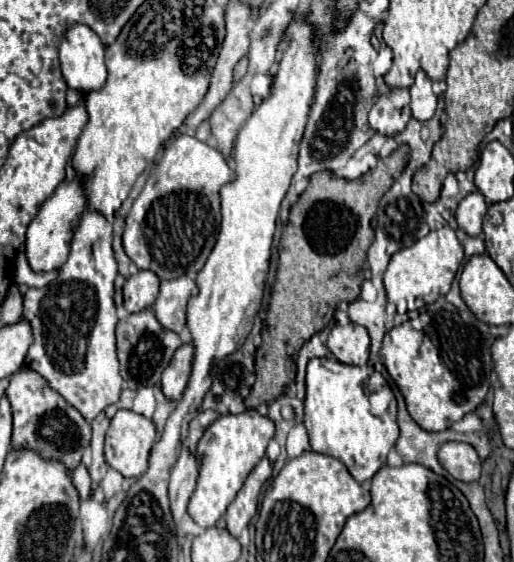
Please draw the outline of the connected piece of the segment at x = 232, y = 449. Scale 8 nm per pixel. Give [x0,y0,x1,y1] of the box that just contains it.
[187,409,275,527]

